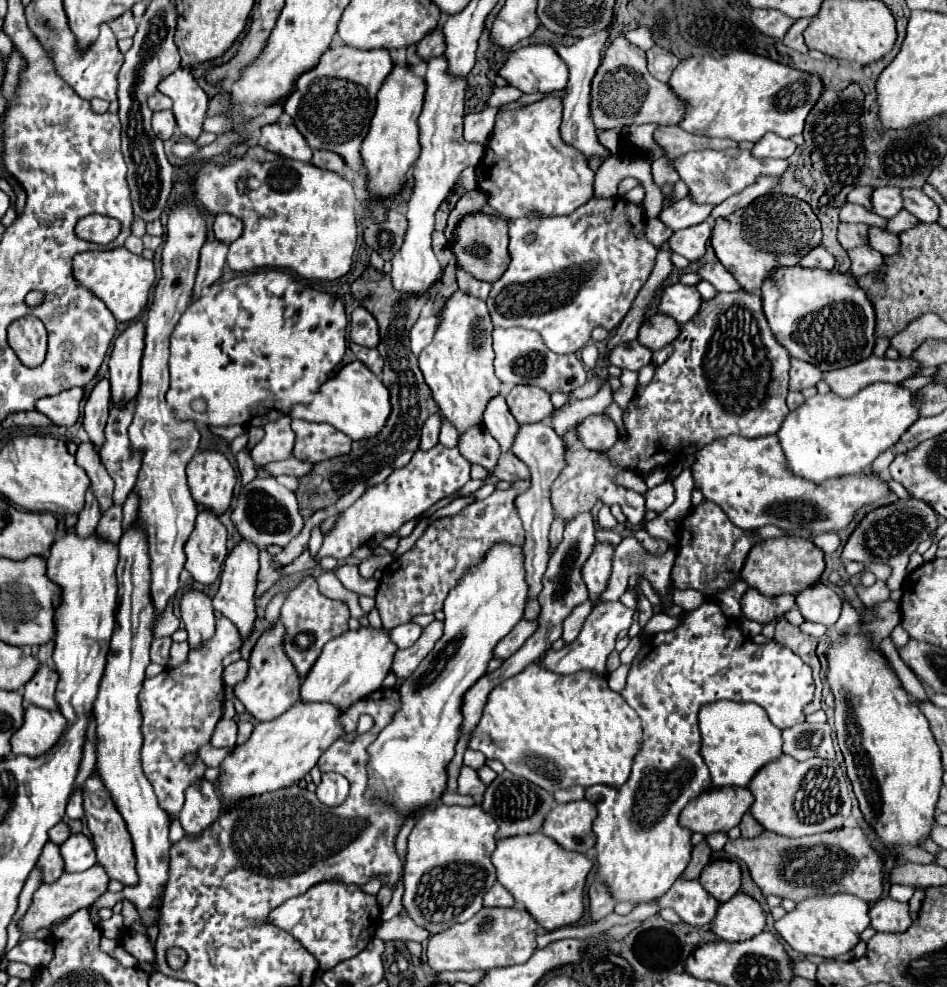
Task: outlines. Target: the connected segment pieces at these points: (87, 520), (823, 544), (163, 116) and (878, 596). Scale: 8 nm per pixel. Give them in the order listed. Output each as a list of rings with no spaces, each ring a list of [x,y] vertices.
[[[87,491],[85,509],[79,513],[79,519],[77,519],[77,523],[75,523],[75,533],[77,533],[79,537],[89,537],[89,535],[93,535],[99,519],[101,519],[101,515],[99,515],[97,499],[93,497],[91,491]]]
[[[823,533],[823,535],[817,535],[817,537],[813,539],[813,543],[815,543],[825,555],[831,555],[831,553],[837,551],[837,547],[841,545],[837,533]]]
[[[173,111],[153,113],[153,131],[161,141],[171,139],[175,135],[175,129],[177,129],[177,123],[173,117]]]
[[[875,581],[875,585],[871,585],[871,587],[857,585],[855,587],[855,593],[863,601],[863,605],[867,605],[867,607],[873,605],[873,603],[879,603],[879,601],[889,599],[889,589],[887,589],[885,581]]]

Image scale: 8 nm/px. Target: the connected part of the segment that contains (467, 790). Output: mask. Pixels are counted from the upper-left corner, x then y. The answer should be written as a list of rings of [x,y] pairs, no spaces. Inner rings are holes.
[[[465,767],[461,769],[461,775],[459,775],[459,795],[471,795],[471,797],[481,797],[485,793],[485,785],[483,781],[479,779],[477,771],[471,769],[471,767]]]

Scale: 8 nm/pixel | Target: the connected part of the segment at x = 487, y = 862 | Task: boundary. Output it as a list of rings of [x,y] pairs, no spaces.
[[[439,803],[433,811],[427,811],[417,819],[411,835],[409,847],[405,855],[405,875],[403,875],[403,909],[407,915],[431,935],[449,929],[455,923],[463,923],[471,919],[481,909],[483,895],[491,889],[495,879],[495,867],[491,863],[491,853],[495,851],[495,831],[497,825],[491,815],[487,815],[479,805],[475,807],[447,807]]]

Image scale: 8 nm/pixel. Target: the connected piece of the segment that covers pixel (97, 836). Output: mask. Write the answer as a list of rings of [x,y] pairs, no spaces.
[[[89,777],[85,781],[85,819],[89,825],[89,831],[93,835],[95,851],[97,851],[97,863],[107,871],[107,875],[123,885],[135,885],[139,883],[137,871],[135,871],[135,853],[133,853],[133,843],[129,837],[129,831],[125,827],[123,817],[115,809],[107,789],[103,783],[99,783],[99,777]]]

